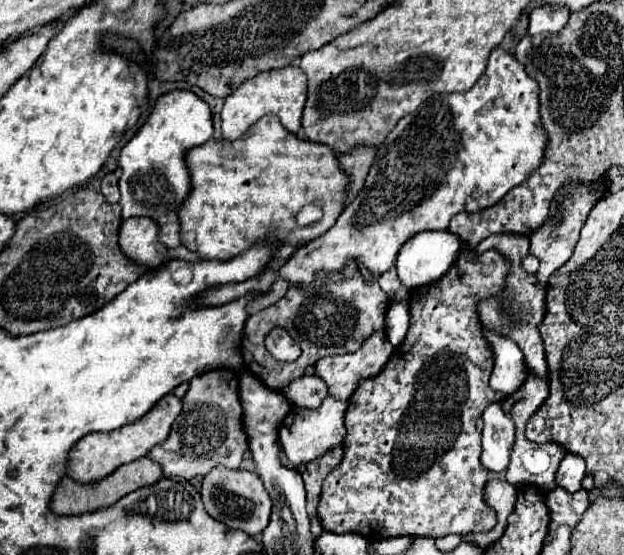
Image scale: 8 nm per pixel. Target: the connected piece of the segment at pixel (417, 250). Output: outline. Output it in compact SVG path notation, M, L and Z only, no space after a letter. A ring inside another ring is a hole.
M420 232L418 236L410 238L402 246L396 260L396 268L398 268L398 276L402 284L406 288L414 288L414 286L422 286L442 278L448 272L448 268L454 264L454 260L458 258L460 248L462 248L462 242L452 232Z

